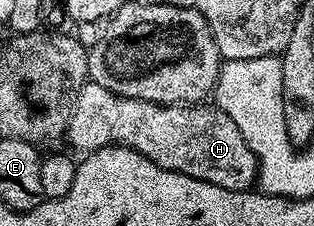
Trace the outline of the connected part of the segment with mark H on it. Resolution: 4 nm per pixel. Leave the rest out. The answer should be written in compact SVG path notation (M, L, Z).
M92 81L85 84L73 102L73 112L69 114L67 140L74 152L88 153L101 147L129 147L132 151L146 155L155 165L168 171L178 171L187 177L207 181L232 191L247 191L257 183L257 157L245 143L239 125L227 117L216 105L182 105L179 103L152 103L142 99L128 99L122 95L103 89L103 85Z

